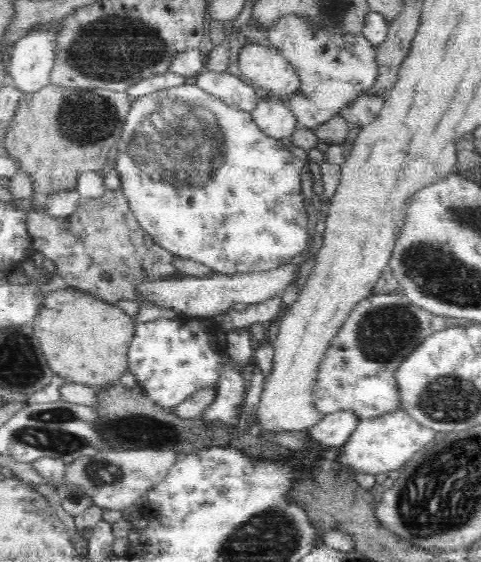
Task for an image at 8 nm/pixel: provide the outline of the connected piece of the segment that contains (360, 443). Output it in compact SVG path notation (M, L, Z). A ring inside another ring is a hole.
M396 409L374 419L360 420L353 434L341 447L338 462L347 473L352 474L377 474L401 470L414 454L424 449L424 445L434 441L436 435L433 429L420 425L404 410Z

